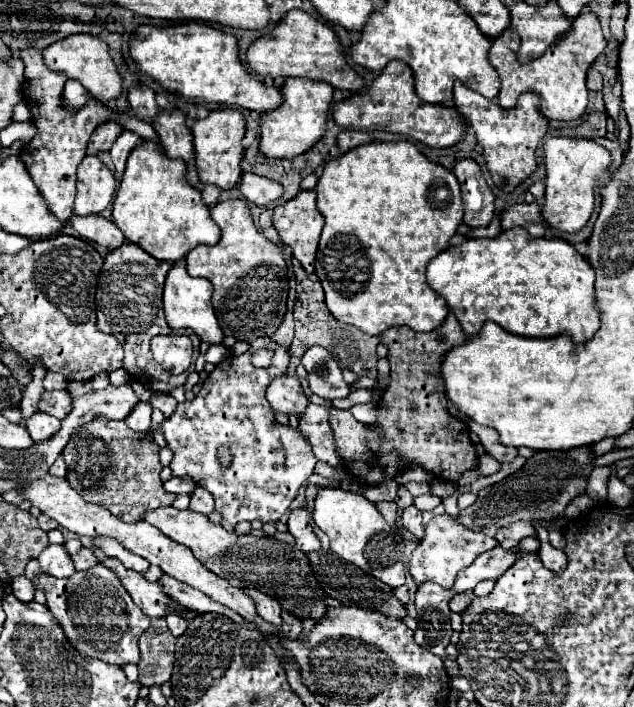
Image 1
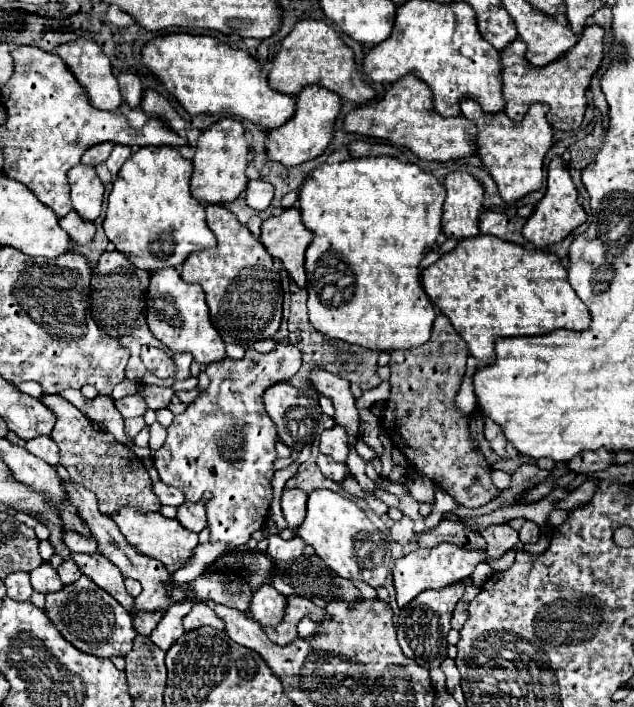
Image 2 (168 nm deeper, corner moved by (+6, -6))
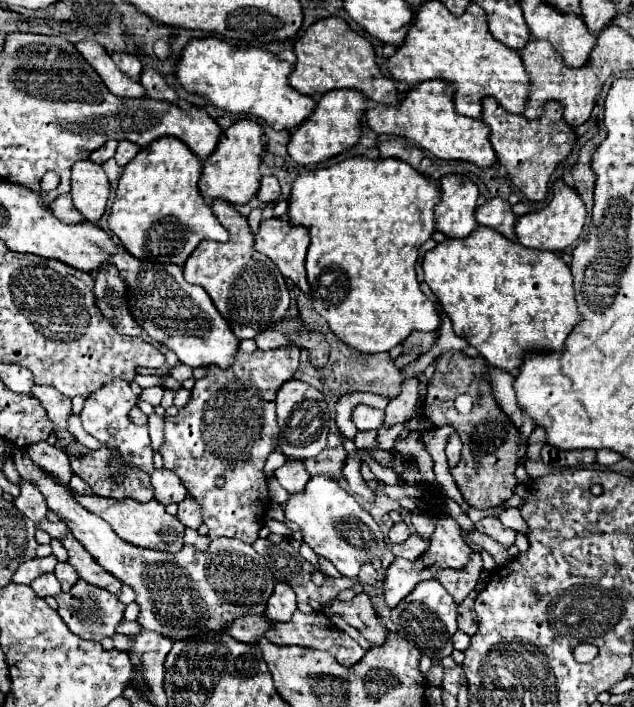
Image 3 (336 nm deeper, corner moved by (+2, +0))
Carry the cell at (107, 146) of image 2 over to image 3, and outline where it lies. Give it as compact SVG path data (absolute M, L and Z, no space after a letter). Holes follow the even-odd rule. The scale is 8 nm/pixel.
M111 139L111 141L107 141L103 147L99 147L97 151L93 151L89 159L95 161L95 163L105 163L107 159L111 159L111 157L115 155L115 149L117 149L117 141Z

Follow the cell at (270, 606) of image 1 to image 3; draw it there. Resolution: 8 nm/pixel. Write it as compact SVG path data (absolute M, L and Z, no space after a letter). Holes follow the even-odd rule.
M277 583L273 595L269 597L265 615L273 621L289 621L295 609L297 609L295 591L287 583Z

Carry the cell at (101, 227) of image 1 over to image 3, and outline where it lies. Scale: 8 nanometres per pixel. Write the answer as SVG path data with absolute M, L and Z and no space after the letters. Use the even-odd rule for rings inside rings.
M69 193L57 197L57 199L49 205L49 209L51 209L53 215L55 215L59 221L63 221L63 223L81 223L81 221L85 221L85 219L81 217L81 213L73 207L73 201L71 201L71 195L69 195Z

